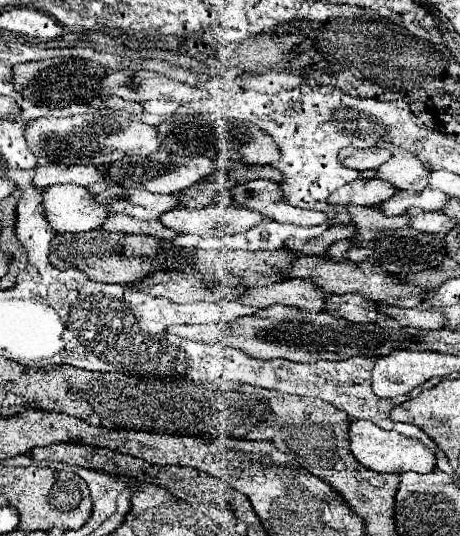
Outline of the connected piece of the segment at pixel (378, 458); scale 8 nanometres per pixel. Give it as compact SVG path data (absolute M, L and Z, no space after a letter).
M354 420L350 424L350 450L362 466L376 472L402 474L414 470L426 474L436 470L436 454L430 448L426 448L420 440L402 436L398 432L382 430L370 420Z

